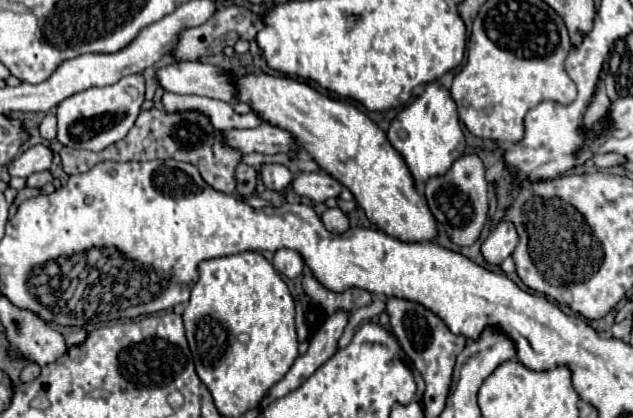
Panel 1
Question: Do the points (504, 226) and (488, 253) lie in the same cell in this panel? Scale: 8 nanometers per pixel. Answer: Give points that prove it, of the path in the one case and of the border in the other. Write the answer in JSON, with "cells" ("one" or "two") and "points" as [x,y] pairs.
{"cells":"one","points":[[495,240]]}

